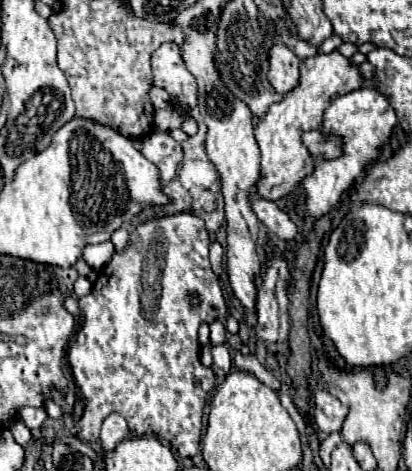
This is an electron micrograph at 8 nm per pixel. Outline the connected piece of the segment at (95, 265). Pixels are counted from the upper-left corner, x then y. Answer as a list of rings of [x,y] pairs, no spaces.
[[[111,241],[105,243],[97,243],[97,245],[87,245],[83,249],[83,259],[87,261],[87,265],[95,271],[101,271],[103,265],[111,259],[111,255],[115,253],[115,247]]]

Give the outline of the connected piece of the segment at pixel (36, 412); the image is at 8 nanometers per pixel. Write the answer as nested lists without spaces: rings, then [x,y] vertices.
[[[25,407],[19,411],[19,419],[23,419],[23,423],[33,429],[33,427],[41,427],[41,423],[47,419],[47,413],[43,407],[33,409],[33,407]]]

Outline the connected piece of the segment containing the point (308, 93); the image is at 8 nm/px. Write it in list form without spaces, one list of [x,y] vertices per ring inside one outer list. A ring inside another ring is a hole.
[[[337,51],[329,55],[315,55],[303,61],[301,65],[301,79],[299,85],[285,93],[283,101],[273,103],[269,111],[257,121],[253,135],[261,149],[261,177],[257,181],[257,189],[261,197],[275,201],[297,187],[297,183],[311,173],[315,159],[301,143],[301,133],[319,129],[321,115],[331,105],[333,99],[359,89],[363,83],[357,67],[349,63],[347,57],[339,55]]]

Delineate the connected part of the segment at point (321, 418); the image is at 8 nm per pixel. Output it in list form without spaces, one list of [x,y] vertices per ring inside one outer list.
[[[317,391],[315,397],[313,397],[313,421],[315,425],[325,433],[335,433],[335,431],[341,431],[343,427],[343,421],[349,413],[349,409],[345,405],[339,403],[337,397],[333,397],[329,391]]]

